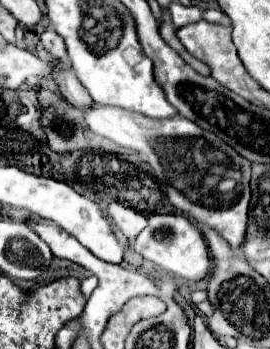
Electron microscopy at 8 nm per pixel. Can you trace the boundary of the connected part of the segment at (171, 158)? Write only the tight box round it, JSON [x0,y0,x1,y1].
[85,104,251,250]

